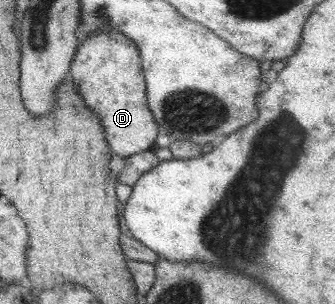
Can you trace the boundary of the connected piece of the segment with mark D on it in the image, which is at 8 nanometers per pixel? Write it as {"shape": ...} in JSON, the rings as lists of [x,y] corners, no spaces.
{"shape":[[[104,28],[80,38],[69,72],[72,75],[71,84],[82,102],[99,115],[103,137],[112,155],[124,159],[154,148],[154,138],[160,128],[150,116],[140,55],[131,40],[113,28]]]}

